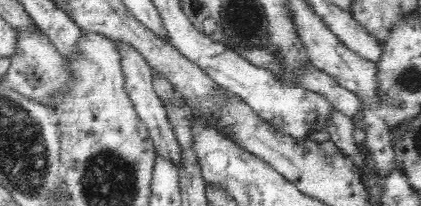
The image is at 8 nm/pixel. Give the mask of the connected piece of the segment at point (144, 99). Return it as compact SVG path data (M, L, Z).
M118 41L115 45L121 57L126 93L130 96L130 101L134 104L141 122L144 122L145 126L148 128L150 137L153 140L153 145L156 149L156 154L170 159L179 170L179 162L181 161L180 145L176 140L176 133L174 133L174 129L172 129L172 125L170 125L170 119L168 119L166 109L163 107L160 97L154 93L154 87L152 87L153 69L139 52L134 50L132 45L124 41Z

